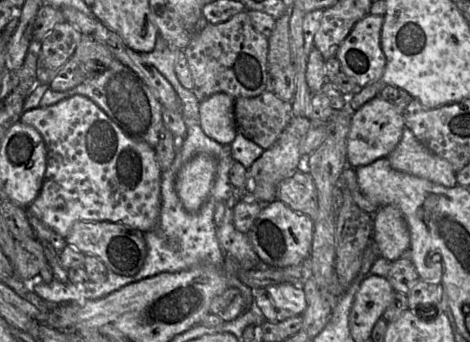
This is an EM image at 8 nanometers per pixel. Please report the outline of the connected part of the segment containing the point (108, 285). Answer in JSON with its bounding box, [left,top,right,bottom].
[34,270,144,304]

